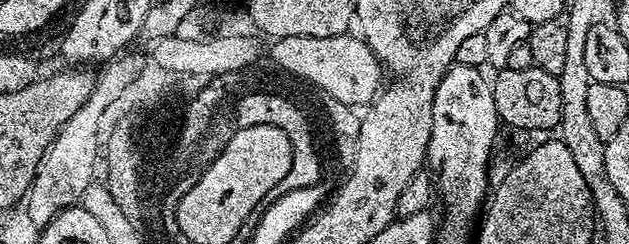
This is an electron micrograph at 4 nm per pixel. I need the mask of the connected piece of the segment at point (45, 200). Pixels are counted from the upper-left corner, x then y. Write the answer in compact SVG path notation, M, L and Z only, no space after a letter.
M132 51L117 55L102 68L104 70L97 75L90 96L61 126L61 130L39 164L35 178L24 198L25 208L37 228L47 226L59 211L77 205L87 188L93 185L92 176L97 162L99 165L102 148L97 133L99 118L134 78L136 70L146 63L145 56L138 52L130 52Z

